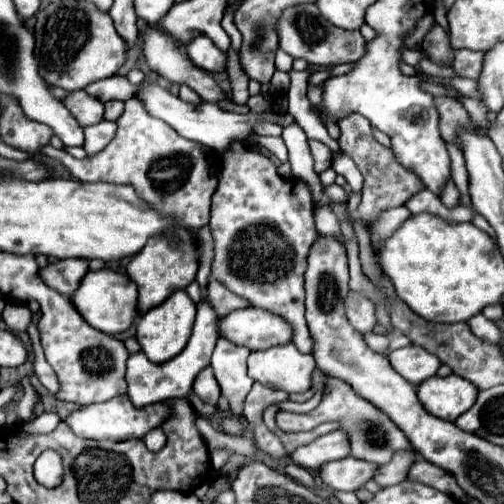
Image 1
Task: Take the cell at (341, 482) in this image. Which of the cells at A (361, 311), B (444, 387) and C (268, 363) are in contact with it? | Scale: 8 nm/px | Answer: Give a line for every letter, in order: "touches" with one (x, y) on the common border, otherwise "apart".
A: apart
B: apart
C: apart

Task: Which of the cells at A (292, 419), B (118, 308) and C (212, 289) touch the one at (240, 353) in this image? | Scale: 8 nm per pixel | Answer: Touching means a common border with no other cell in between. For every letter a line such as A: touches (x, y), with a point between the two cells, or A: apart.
A: apart
B: apart
C: apart

